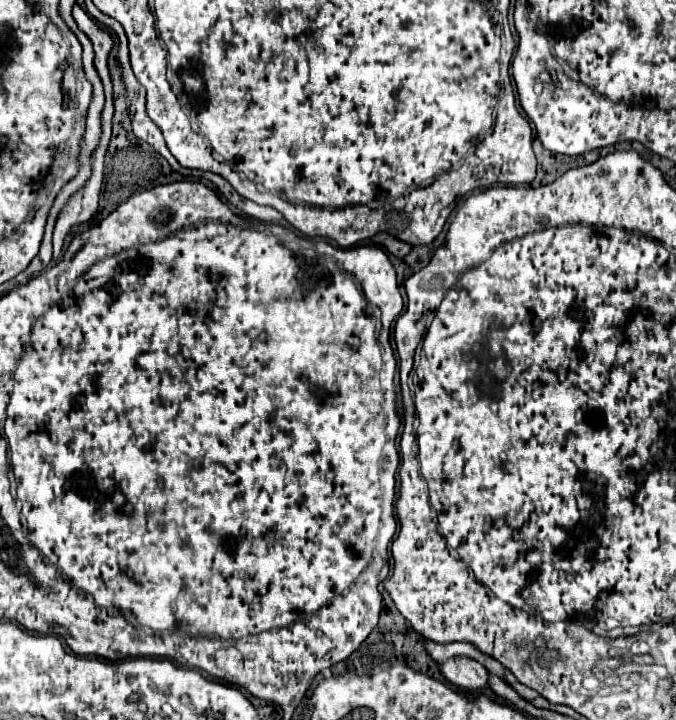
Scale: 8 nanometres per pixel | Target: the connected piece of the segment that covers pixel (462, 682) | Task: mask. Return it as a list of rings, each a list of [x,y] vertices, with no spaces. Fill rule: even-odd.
[[[451,658],[449,662],[441,664],[441,672],[451,684],[461,688],[463,692],[475,694],[489,688],[489,672],[475,660]]]

